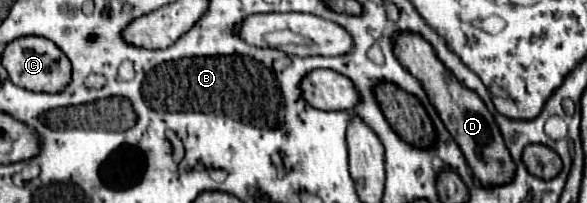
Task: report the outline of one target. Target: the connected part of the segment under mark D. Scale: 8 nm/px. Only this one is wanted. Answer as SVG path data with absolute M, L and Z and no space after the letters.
M401 31L393 37L393 53L399 59L399 63L423 85L431 105L437 109L443 125L451 133L451 137L457 141L459 149L463 151L473 175L483 185L501 185L505 181L513 179L513 159L503 143L501 131L497 123L493 121L493 115L485 107L485 103L479 99L479 95L465 85L457 81L457 77L443 65L443 61L437 57L433 45L423 39L419 33Z

